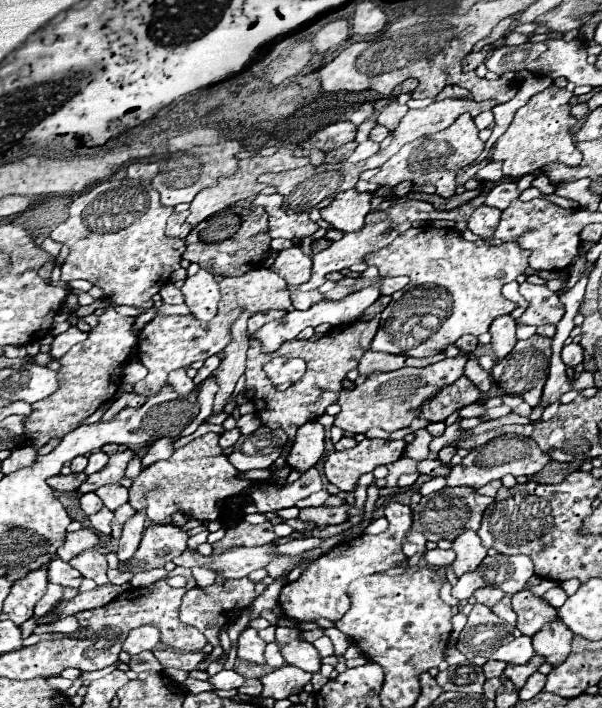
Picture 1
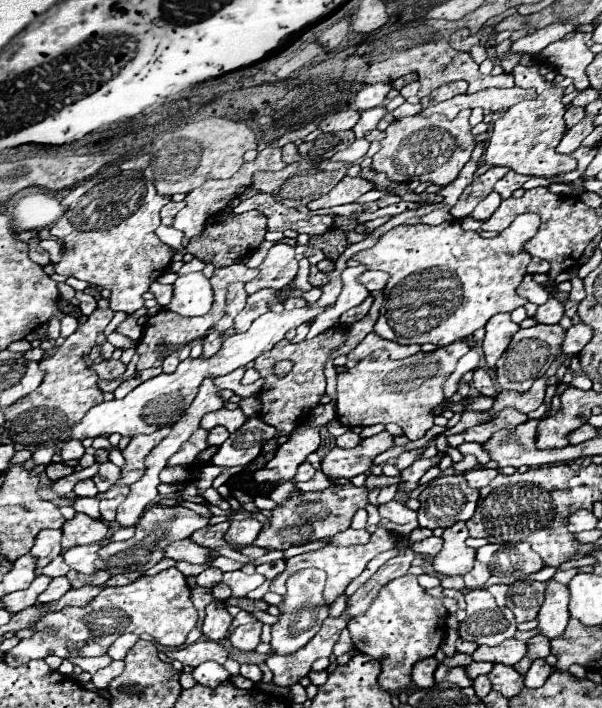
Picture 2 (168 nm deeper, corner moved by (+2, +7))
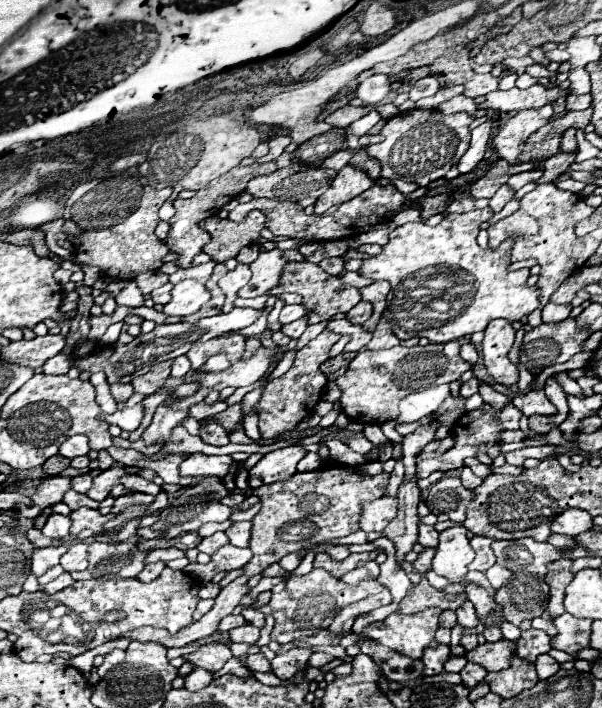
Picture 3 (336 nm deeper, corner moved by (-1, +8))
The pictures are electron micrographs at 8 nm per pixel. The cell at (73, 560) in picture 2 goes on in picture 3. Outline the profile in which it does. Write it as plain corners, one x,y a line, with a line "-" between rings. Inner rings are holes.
76,542
70,546
70,550
60,558
60,566
66,570
66,572
80,572
80,570
86,570
88,568
88,544
86,542

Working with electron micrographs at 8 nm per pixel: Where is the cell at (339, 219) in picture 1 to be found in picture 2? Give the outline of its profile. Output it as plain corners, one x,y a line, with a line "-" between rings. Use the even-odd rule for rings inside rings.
343,177
327,195
311,201
307,207
313,211
319,209
329,209
335,205
345,205
345,203
355,203
361,195
365,195
367,191
373,189
373,183
367,179
353,179
353,177

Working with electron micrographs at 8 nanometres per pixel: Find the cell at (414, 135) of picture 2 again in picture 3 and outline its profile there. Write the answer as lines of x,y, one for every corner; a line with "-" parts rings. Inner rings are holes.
408,110
400,112
384,124
380,134
384,140
380,144
368,146
368,154
382,164
382,178
394,180
402,178
408,182
416,182
418,186
428,186
430,182
442,178
452,164
456,164
470,144
470,114
452,114
444,116
438,110
-
430,158
440,158
440,162
430,162

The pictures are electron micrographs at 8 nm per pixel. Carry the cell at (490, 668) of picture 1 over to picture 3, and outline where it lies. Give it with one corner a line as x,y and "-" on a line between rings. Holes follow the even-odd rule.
468,662
468,664
462,668
460,676
462,676
462,684
464,684
466,688
470,688
470,690
472,690
478,682
482,682
482,680
484,680
486,670
484,670
482,666
474,664
474,662

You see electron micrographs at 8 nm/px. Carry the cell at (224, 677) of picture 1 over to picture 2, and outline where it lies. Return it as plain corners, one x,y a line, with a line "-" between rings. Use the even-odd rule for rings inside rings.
203,663
203,665
193,669
193,677
195,677
197,683
209,685
209,687
217,687
223,681
227,681
231,675
221,663

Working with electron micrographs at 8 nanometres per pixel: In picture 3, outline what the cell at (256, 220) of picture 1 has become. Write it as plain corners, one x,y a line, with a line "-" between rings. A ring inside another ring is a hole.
254,210
248,214
248,218
240,224
224,218
220,220
218,216
210,216
202,222
202,228
212,236
212,240
204,246
204,252
212,256
214,262
226,262
228,258
236,258
238,252
244,248
244,246
250,246
252,242
256,242
260,238
260,230
264,228
264,222
266,222
266,216
260,212
260,210

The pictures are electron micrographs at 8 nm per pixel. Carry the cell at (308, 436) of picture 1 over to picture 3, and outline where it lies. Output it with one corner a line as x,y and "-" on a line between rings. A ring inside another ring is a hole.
286,446
280,450
272,450
262,460
250,468
248,476
248,486
256,488
262,484
286,480
296,474
296,464
304,458
306,450
302,446

